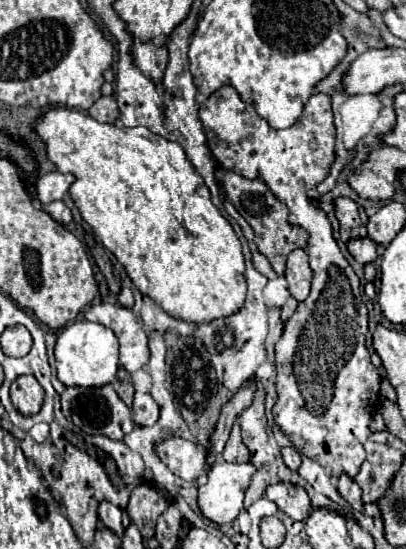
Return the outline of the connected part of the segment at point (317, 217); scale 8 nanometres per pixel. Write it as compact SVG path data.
M222 86L200 108L200 122L204 126L206 142L214 160L220 166L244 178L260 178L262 182L266 182L270 192L288 206L290 224L304 228L308 232L306 252L310 256L310 266L314 270L312 292L304 302L298 304L294 316L286 320L284 334L276 342L276 368L278 368L276 394L278 398L272 408L272 416L278 428L292 440L294 448L300 454L316 460L332 478L338 478L340 474L348 474L354 478L358 474L358 468L366 460L364 442L370 436L368 422L378 404L380 374L376 366L370 362L370 352L366 346L368 310L366 310L366 304L362 302L360 280L354 268L344 258L342 250L338 248L332 236L332 224L326 212L318 206L316 200L308 196L308 190L316 188L320 182L326 180L326 176L330 174L330 166L336 160L336 152L334 152L336 128L334 128L330 94L322 94L322 92L312 94L308 104L304 106L300 120L286 130L276 130L268 126L268 122L256 114L254 106L242 102L242 98L232 86Z

